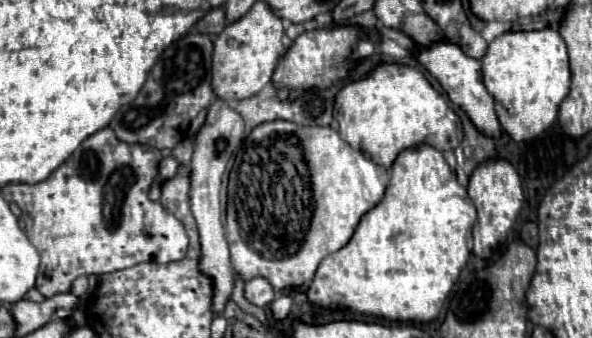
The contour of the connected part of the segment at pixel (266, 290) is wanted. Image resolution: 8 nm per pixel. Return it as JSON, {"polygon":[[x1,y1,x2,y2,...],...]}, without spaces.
{"polygon":[[257,277,257,279,251,279,245,283,245,297,249,303,253,303,257,307,267,307,267,305,271,305,275,291,267,279]]}

